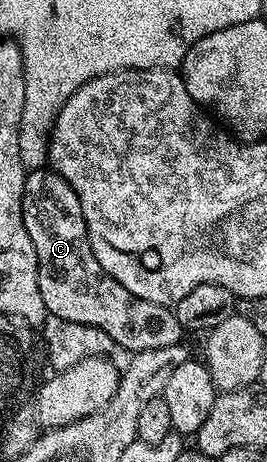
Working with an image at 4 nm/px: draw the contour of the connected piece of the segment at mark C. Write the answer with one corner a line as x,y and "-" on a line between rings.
53,168
29,171
24,180
24,196
22,197
22,219
24,228
32,240
32,248
36,248
36,264
38,265
38,283
40,284
40,300
44,300
47,315
60,320
72,320
76,324
92,324
92,328
100,328
112,336
115,347
126,349
126,352
137,352
148,348
168,348
177,346
183,341
182,325
176,320
173,309
160,304
152,304
152,300
140,300
124,288
111,274
106,274
92,252
92,244
88,240
88,228
84,224
84,216
80,208
80,200
76,192

